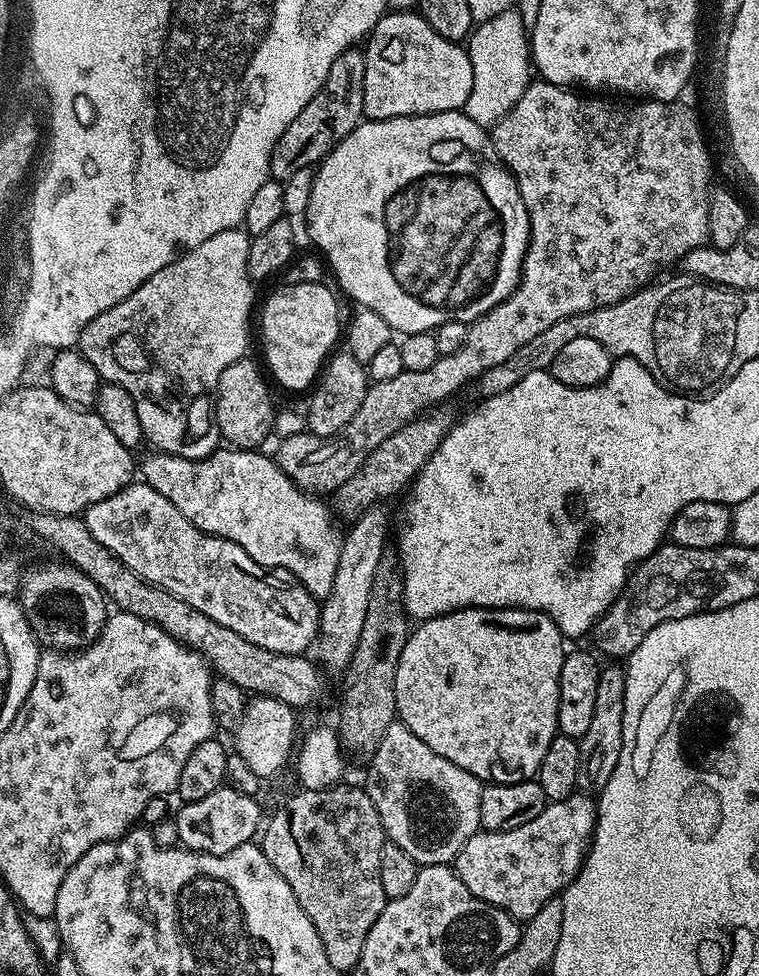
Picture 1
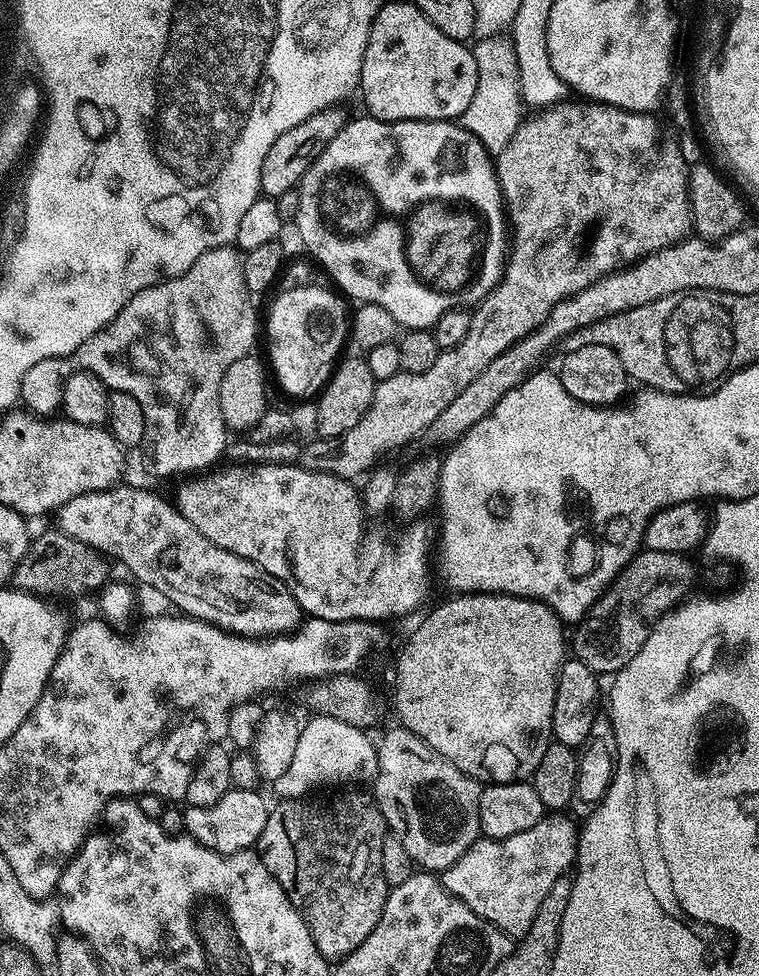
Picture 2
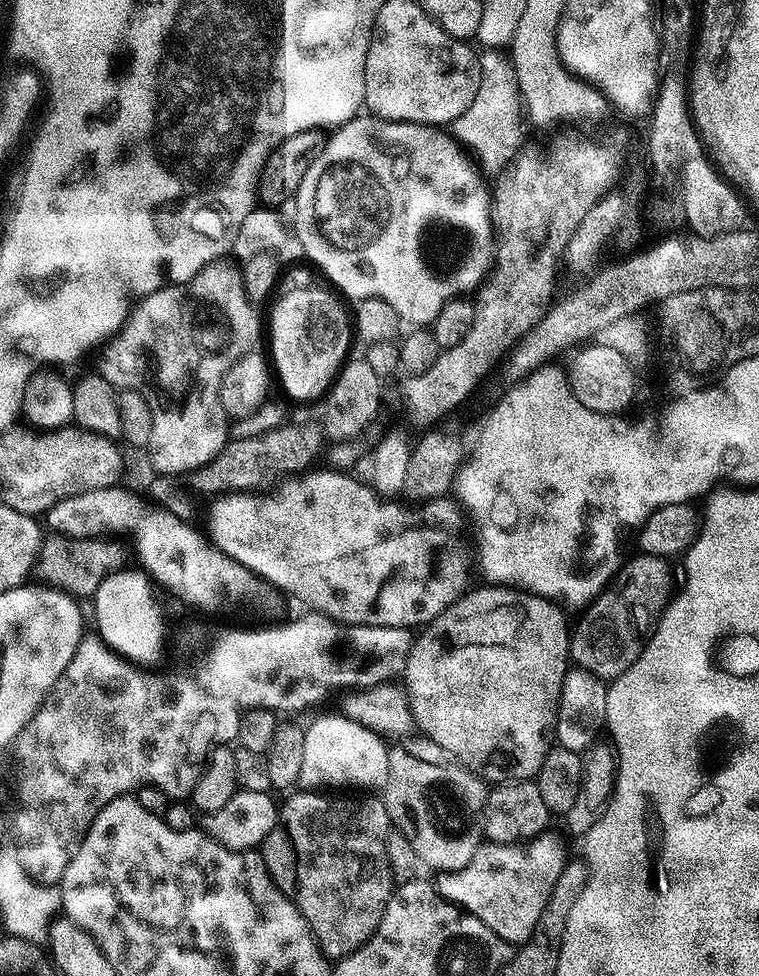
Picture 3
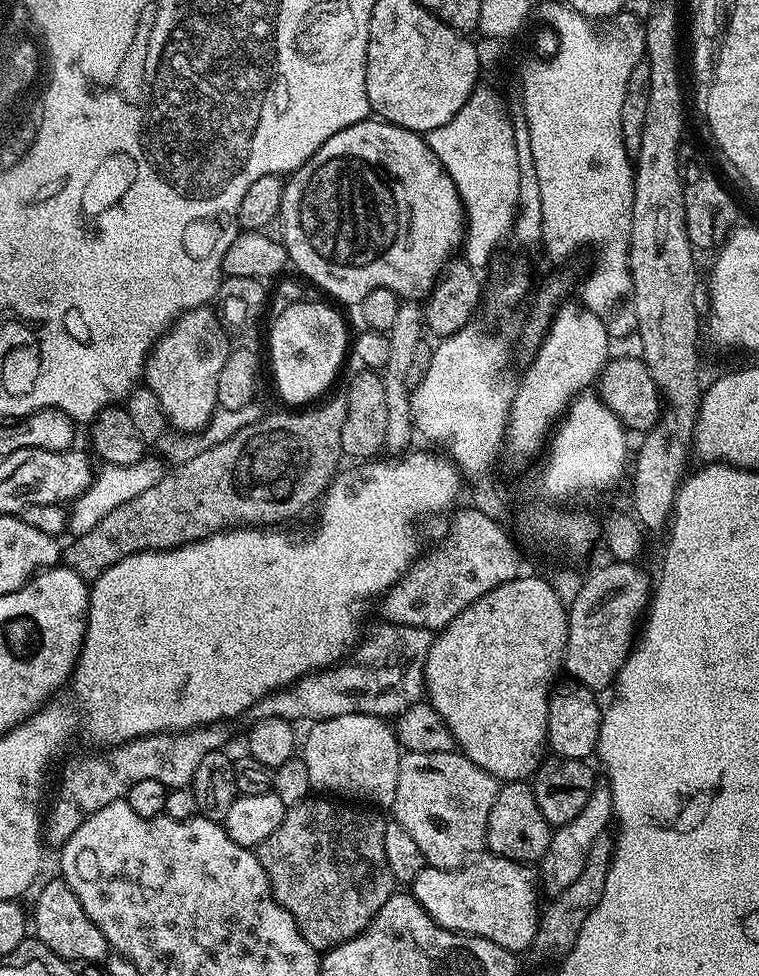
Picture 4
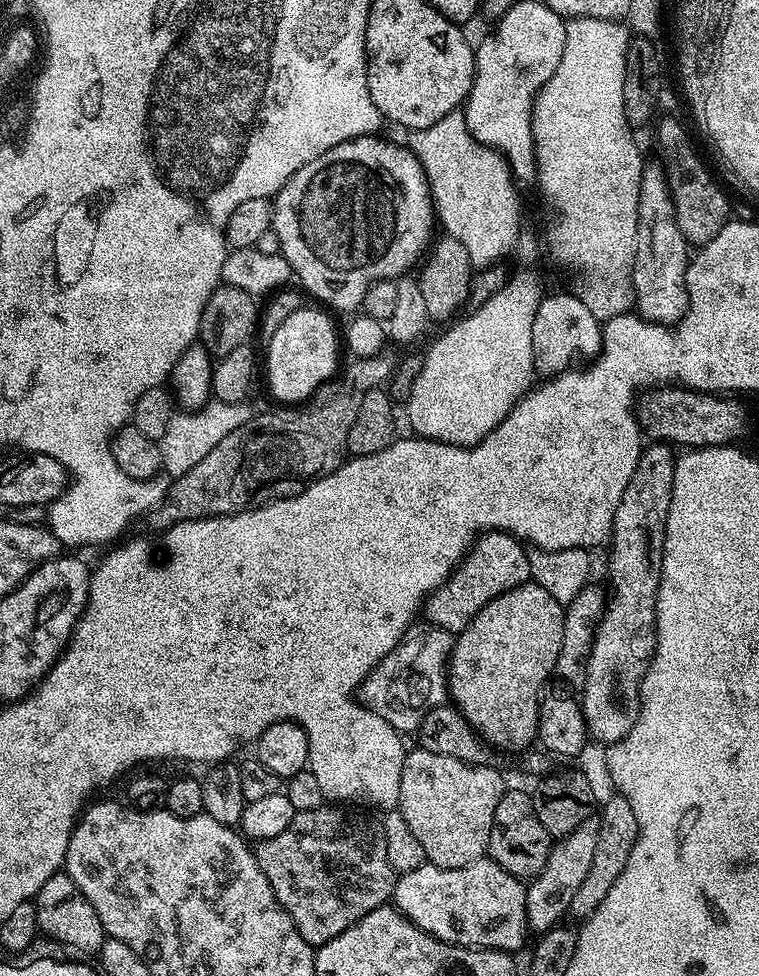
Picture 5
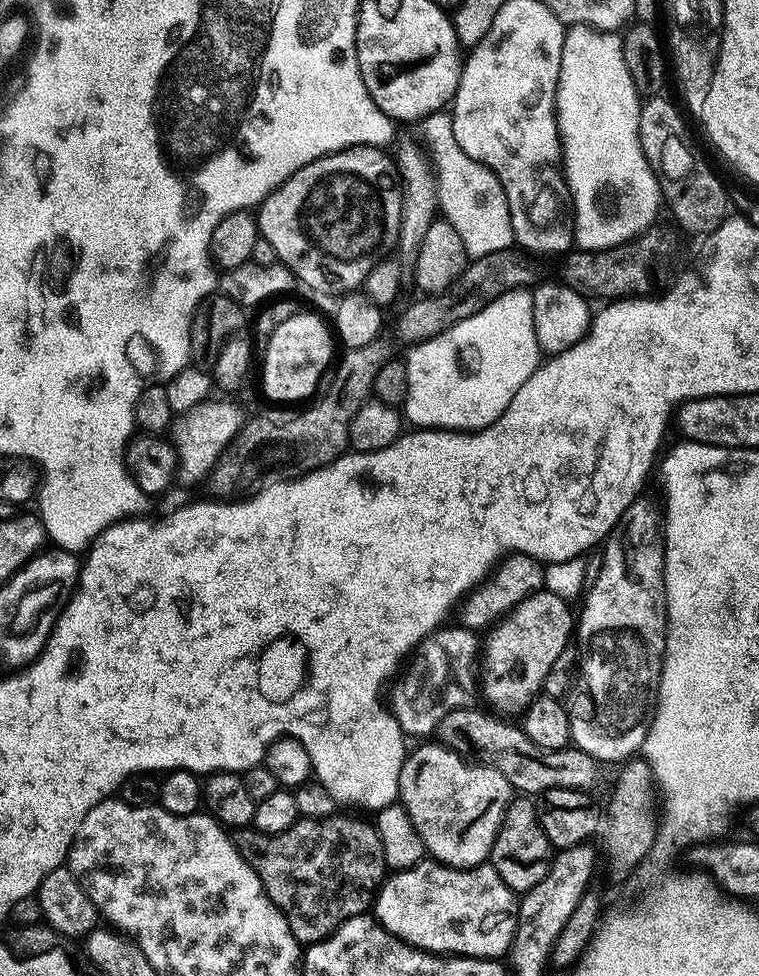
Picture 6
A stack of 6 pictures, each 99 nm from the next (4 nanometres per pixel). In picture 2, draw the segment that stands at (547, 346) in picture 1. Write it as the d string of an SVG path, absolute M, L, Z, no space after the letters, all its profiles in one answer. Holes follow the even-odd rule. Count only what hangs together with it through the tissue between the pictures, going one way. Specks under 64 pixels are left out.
M666 296L654 302L646 302L644 306L634 306L625 312L618 312L613 316L606 316L601 320L588 324L585 328L577 328L568 333L562 340L563 347L569 352L578 350L582 346L597 344L606 346L618 354L624 371L640 386L647 386L657 392L672 392L672 372L670 366L664 364L662 354L662 322L672 308L672 299Z

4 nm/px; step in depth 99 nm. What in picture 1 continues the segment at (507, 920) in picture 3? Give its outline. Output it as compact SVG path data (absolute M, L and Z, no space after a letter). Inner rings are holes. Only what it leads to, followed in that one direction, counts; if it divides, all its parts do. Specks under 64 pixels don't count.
M573 794L564 800L553 800L545 803L542 814L538 818L526 822L526 826L518 826L505 832L478 831L462 846L454 861L456 873L462 878L466 890L474 894L494 908L500 908L517 922L526 922L546 902L557 899L564 889L576 879L577 872L584 864L592 843L592 834L596 830L596 804L588 794Z

